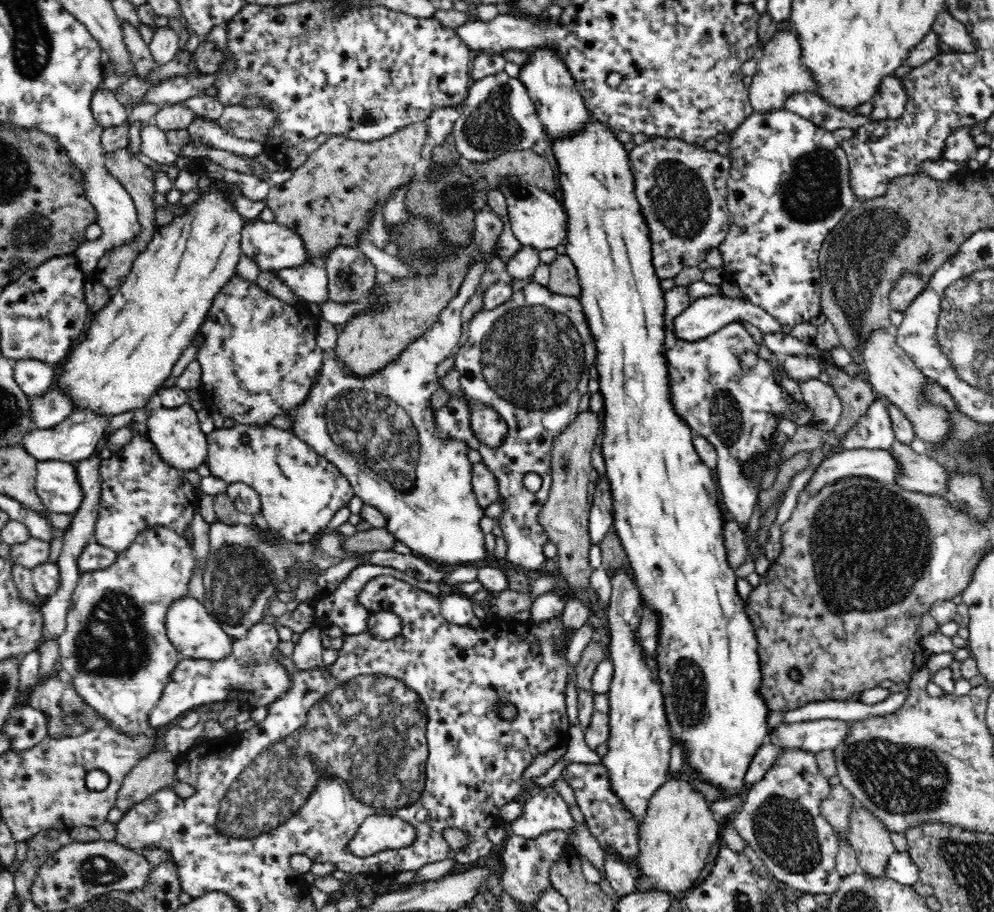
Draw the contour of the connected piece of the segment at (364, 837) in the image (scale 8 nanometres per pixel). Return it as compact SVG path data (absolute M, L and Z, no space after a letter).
M390 813L371 815L360 824L346 849L364 858L377 852L406 848L412 840L416 840L416 829L412 824Z

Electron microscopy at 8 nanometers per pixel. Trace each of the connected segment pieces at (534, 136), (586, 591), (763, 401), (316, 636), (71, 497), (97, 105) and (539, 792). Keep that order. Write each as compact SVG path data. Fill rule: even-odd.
M504 70L478 80L472 80L470 88L468 88L468 96L455 109L459 112L452 132L455 145L460 156L472 163L481 163L513 150L531 149L540 138L547 139L544 127L538 120L536 105L530 98L524 83L519 77L511 77Z
M585 410L553 440L551 448L552 477L550 494L541 508L537 520L543 526L548 541L556 545L557 556L553 566L563 574L572 594L582 597L593 596L590 575L594 568L590 565L588 552L593 545L589 534L588 482L590 482L590 453L599 444L602 428L602 413Z
M675 286L665 292L665 302L664 316L667 334L664 342L664 355L666 355L666 365L668 365L668 381L670 381L670 391L673 397L673 408L676 409L678 416L686 421L694 435L704 436L716 449L718 460L717 468L714 471L722 504L733 514L733 520L741 526L744 533L750 532L748 524L750 524L752 510L754 510L754 504L756 504L760 492L760 482L757 482L757 478L750 478L743 471L743 464L752 459L763 457L765 452L771 449L771 446L769 446L773 441L771 436L778 427L780 415L786 415L796 425L812 425L812 411L810 407L801 408L801 405L795 402L790 395L791 400L785 400L788 393L774 379L773 369L768 360L765 347L754 342L742 323L732 322L703 340L684 341L675 334L674 320L695 300L689 296L686 286ZM746 352L756 354L758 357L756 366L749 368L740 363L738 358Z
M310 627L310 630L301 633L298 644L295 648L291 659L295 666L301 670L314 670L324 664L322 661L322 632L316 628Z
M39 461L35 483L36 494L48 511L72 515L80 508L82 487L73 463Z
M96 90L92 94L92 114L104 129L130 124L130 112L118 102L112 90Z
M554 787L530 788L530 795L531 798L524 804L522 817L510 824L513 834L538 839L556 829L562 829L567 834L574 832L577 823Z

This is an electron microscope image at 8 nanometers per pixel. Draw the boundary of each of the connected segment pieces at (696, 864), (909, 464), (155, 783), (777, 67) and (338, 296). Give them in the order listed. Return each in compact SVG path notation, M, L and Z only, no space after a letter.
M671 779L652 795L646 816L642 819L638 830L638 866L641 876L637 878L636 891L666 891L676 896L680 892L686 892L693 888L694 881L699 877L700 872L706 866L710 846L718 840L721 833L721 826L714 819L709 802L702 792L694 788L688 780Z
M898 441L892 444L889 451L899 466L896 483L904 490L949 498L947 470L940 463L928 454L917 454L910 445Z
M165 749L142 758L124 778L117 794L116 807L126 813L152 793L172 786L176 782L175 760L176 756Z
M792 24L789 30L776 30L772 38L764 44L762 54L757 56L756 75L747 81L749 101L753 112L768 112L782 109L784 101L796 93L814 91L817 84L811 72L802 63L802 51Z
M336 246L324 261L330 301L350 303L366 301L372 296L377 286L377 271L358 246Z

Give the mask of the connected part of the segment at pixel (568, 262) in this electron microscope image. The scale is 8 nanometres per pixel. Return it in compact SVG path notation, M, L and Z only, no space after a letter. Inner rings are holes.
M559 255L550 267L550 282L547 285L552 293L561 296L580 297L579 277L572 260L567 255Z

